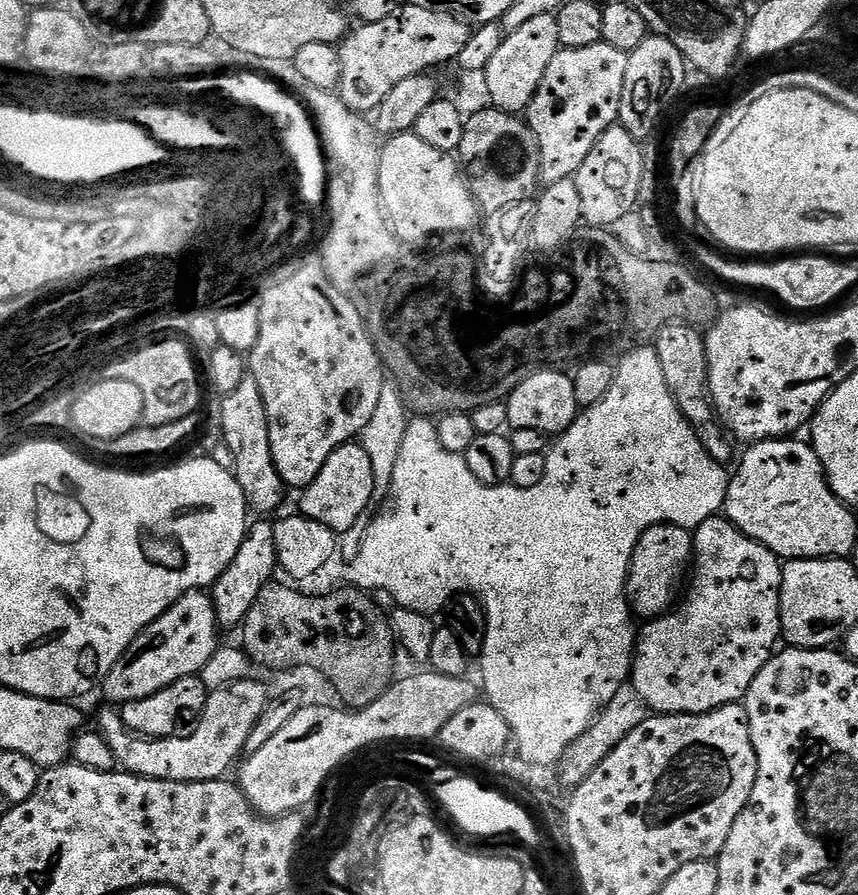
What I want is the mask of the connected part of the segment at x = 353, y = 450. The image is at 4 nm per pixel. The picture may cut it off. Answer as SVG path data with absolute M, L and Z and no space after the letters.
M349 442L343 444L330 458L326 458L326 466L318 470L318 478L303 489L299 511L314 522L328 527L335 534L350 530L354 522L358 522L358 514L373 503L374 470L370 466L370 456L366 454L363 443Z

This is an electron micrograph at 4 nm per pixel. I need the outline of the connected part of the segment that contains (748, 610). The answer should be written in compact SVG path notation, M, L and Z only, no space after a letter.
M723 515L712 516L694 529L690 565L692 585L689 588L687 585L675 610L647 621L636 638L630 686L649 710L665 716L697 716L743 701L750 690L750 682L754 682L758 670L762 670L777 651L776 639L779 641L782 636L781 571L781 561L771 550L742 534Z

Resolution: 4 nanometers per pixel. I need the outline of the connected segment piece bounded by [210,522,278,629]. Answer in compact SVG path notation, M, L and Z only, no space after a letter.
M256 522L244 535L242 546L238 546L238 554L234 554L234 562L226 566L226 570L210 589L212 605L216 611L216 622L221 629L243 625L244 616L254 606L254 598L262 594L262 590L277 574L278 565L274 543L273 525L268 522Z

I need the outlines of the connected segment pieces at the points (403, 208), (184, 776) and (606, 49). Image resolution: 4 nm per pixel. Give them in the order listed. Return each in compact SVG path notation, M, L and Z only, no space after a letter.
M415 131L391 137L381 147L380 203L397 241L408 244L416 244L427 236L468 232L475 226L478 213L476 199L457 161L449 153L422 142Z
M243 680L229 688L209 691L206 706L198 716L200 725L189 736L177 734L169 736L167 740L137 736L129 732L119 711L112 706L105 707L105 712L101 714L98 731L114 754L117 765L132 776L187 784L195 780L218 780L227 777L228 767L241 759L246 738L250 738L250 730L254 730L258 718L262 718L262 710L269 702L261 682Z
M601 42L581 48L561 48L554 54L550 66L546 66L546 74L542 74L542 82L526 109L528 131L540 163L539 179L545 185L575 177L578 166L586 162L586 154L594 150L594 142L619 121L627 61L628 53Z

